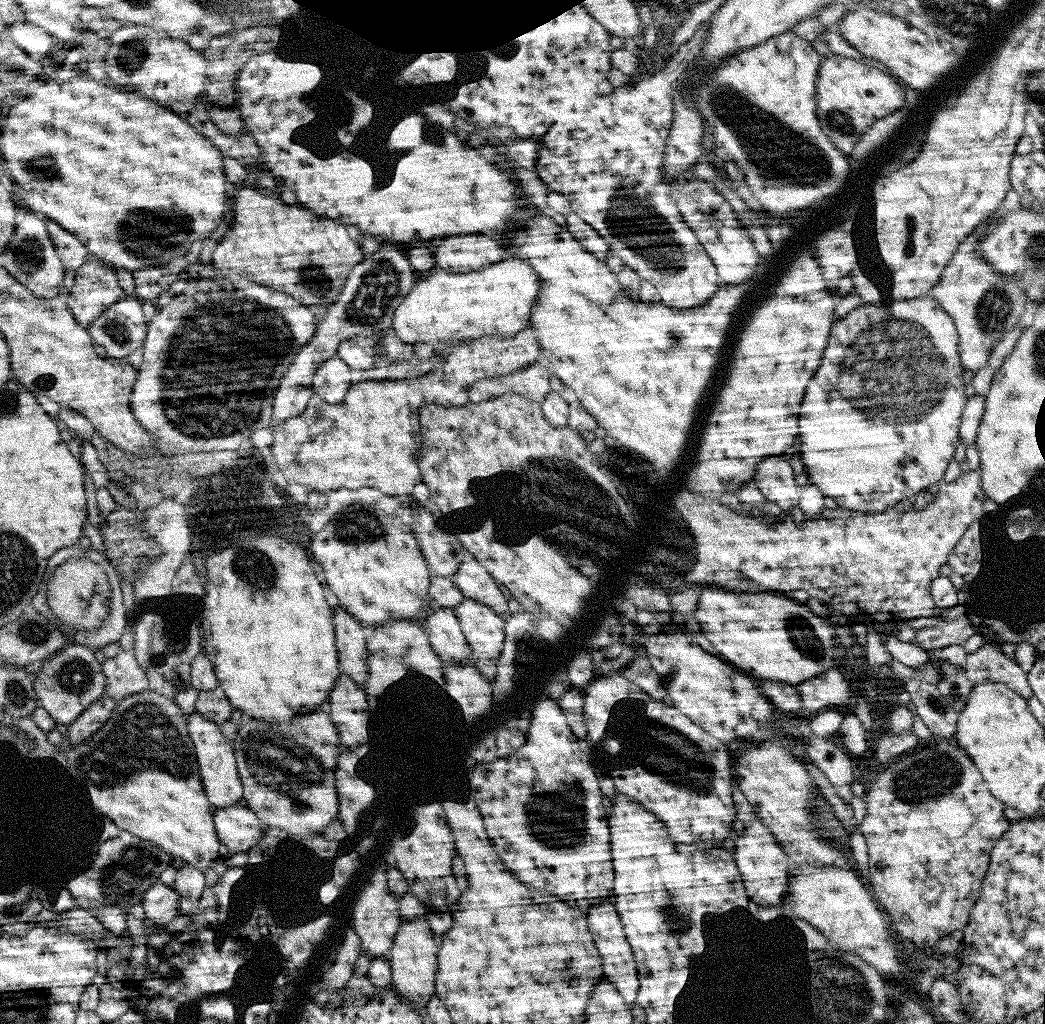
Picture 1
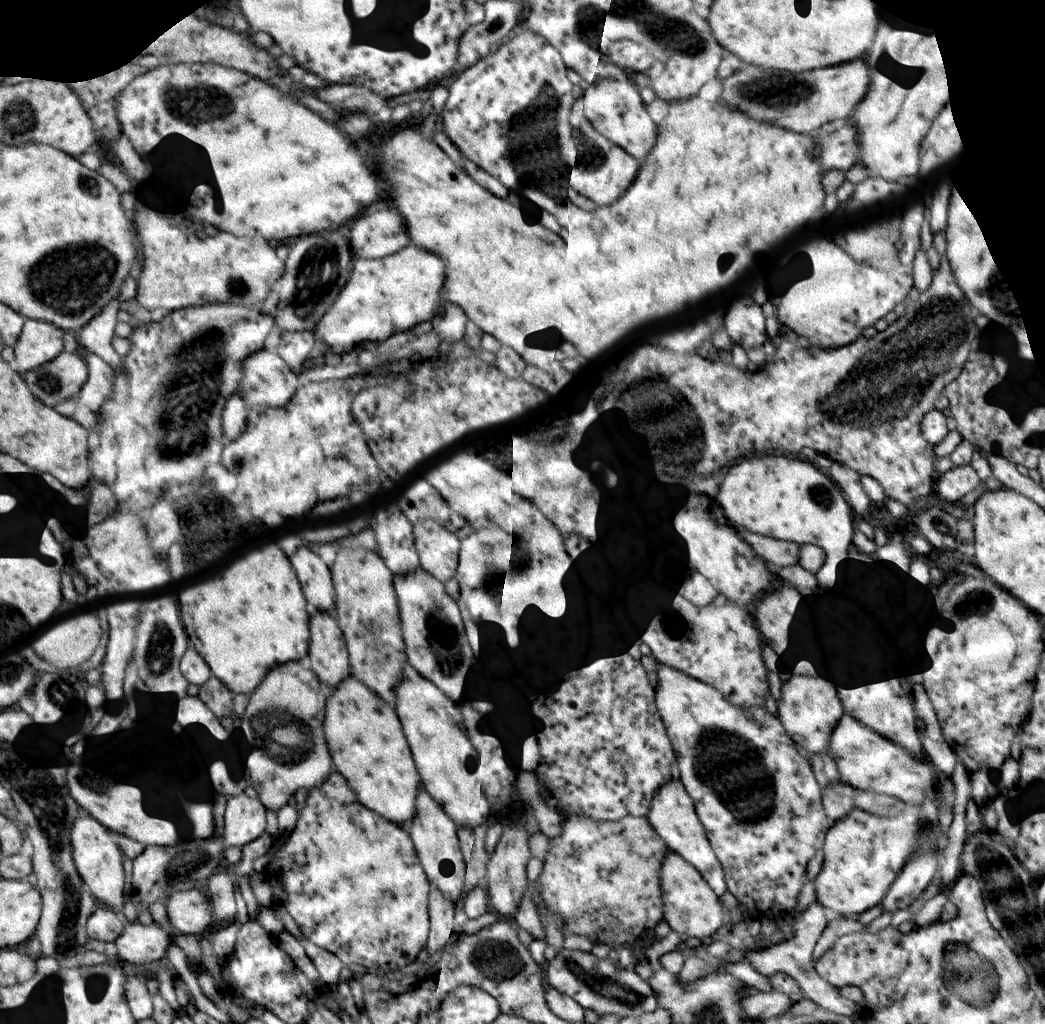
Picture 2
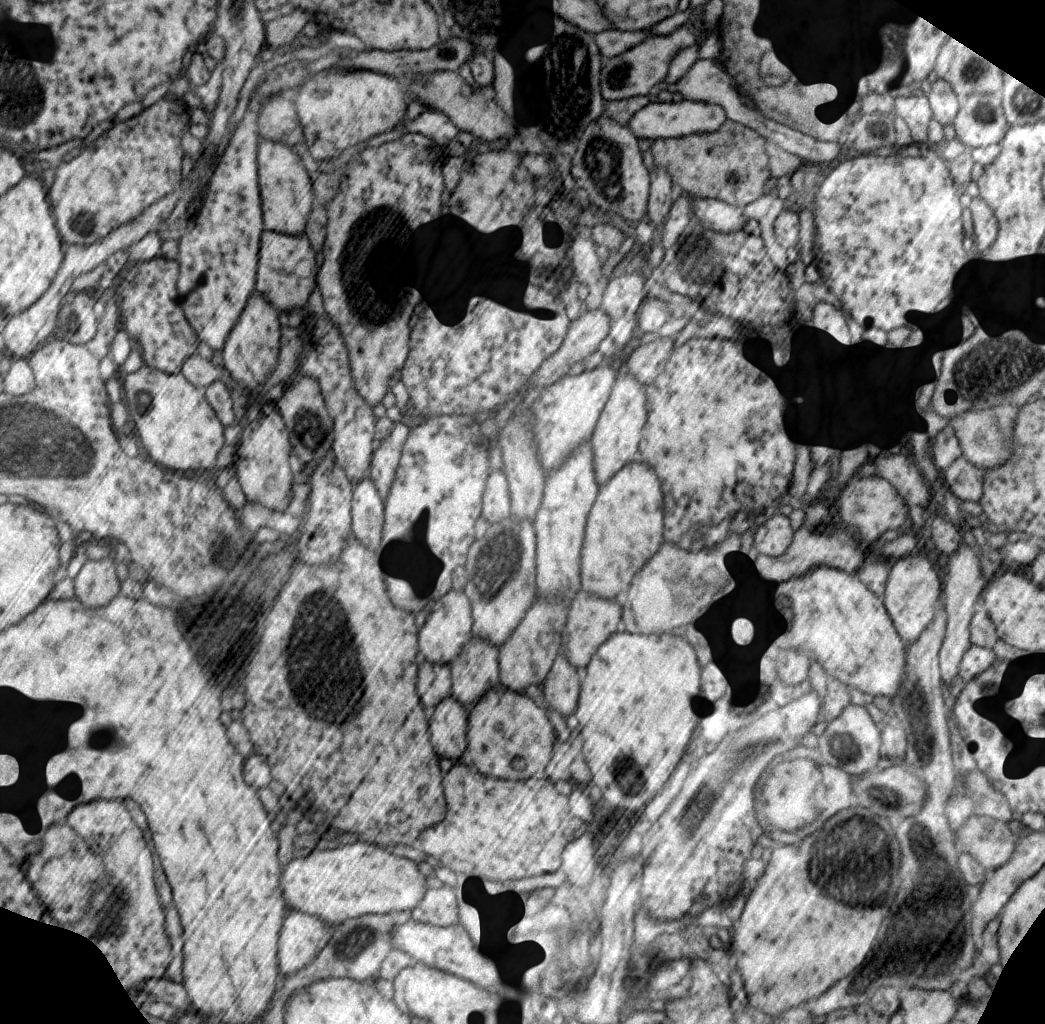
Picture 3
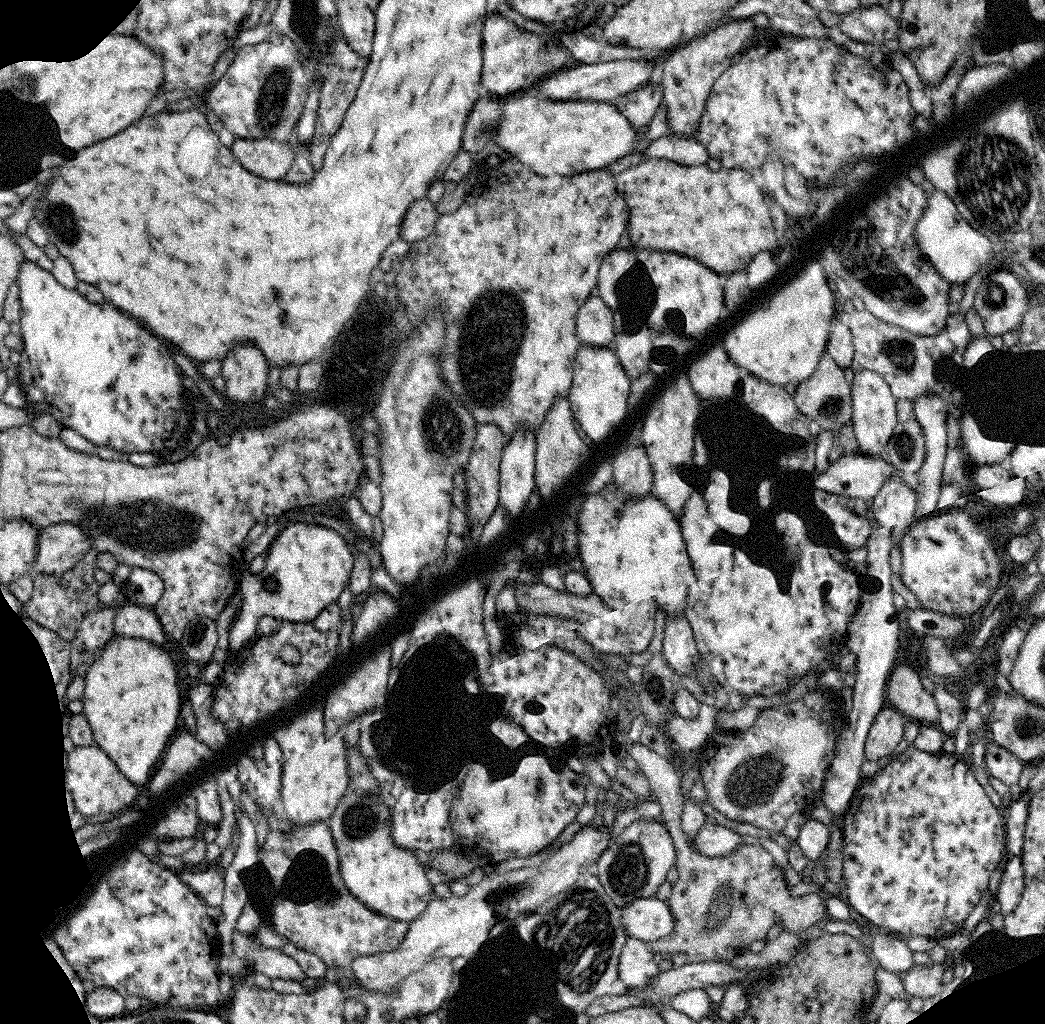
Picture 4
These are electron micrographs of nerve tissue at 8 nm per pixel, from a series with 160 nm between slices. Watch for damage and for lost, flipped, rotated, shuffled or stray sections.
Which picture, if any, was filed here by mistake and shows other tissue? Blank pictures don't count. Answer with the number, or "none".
none

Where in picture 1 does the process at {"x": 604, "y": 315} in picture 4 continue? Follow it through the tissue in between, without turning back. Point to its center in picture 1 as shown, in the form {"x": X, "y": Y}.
{"x": 472, "y": 580}

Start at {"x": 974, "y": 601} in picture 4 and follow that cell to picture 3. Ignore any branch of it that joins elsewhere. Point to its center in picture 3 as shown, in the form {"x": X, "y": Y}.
{"x": 867, "y": 506}

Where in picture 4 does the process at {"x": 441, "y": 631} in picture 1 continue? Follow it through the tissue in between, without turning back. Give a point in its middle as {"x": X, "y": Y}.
{"x": 634, "y": 341}

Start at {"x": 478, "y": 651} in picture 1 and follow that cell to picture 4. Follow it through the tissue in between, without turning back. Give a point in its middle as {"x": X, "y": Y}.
{"x": 598, "y": 402}

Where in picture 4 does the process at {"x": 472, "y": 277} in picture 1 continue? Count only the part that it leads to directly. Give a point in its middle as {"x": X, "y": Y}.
{"x": 564, "y": 140}

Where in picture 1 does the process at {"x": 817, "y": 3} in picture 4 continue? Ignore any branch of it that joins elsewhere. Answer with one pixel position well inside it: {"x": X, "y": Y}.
{"x": 96, "y": 292}

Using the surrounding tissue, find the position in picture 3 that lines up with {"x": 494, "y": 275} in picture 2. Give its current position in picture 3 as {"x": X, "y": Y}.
{"x": 229, "y": 836}

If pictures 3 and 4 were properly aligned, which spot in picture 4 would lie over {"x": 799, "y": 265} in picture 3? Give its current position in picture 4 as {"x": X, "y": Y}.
{"x": 843, "y": 802}

